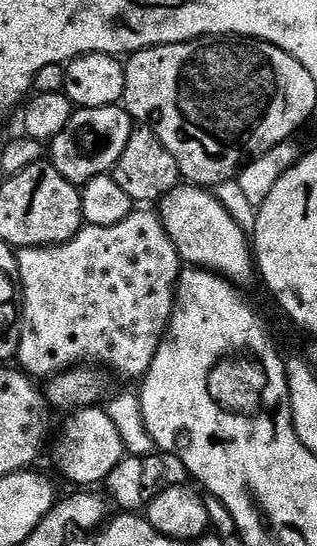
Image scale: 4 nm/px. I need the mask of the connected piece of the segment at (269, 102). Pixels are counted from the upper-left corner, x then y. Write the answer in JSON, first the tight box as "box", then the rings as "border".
{"box":[124,39,285,187],"border":[[[229,39],[224,43],[184,41],[174,45],[160,45],[132,54],[125,65],[124,108],[138,122],[150,117],[152,132],[175,155],[177,173],[185,176],[190,186],[214,187],[221,181],[220,173],[244,166],[250,158],[263,156],[272,147],[267,145],[265,123],[271,117],[273,103],[285,89],[283,50],[266,41]]]}

